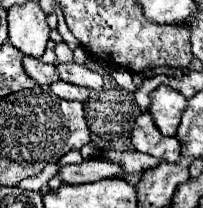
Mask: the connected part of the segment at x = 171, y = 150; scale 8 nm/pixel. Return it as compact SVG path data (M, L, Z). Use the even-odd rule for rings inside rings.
M142 112L136 118L134 132L132 132L132 146L138 152L146 152L150 156L156 156L158 160L176 162L180 160L180 142L178 138L170 138L160 134L158 126L152 120L152 114Z

